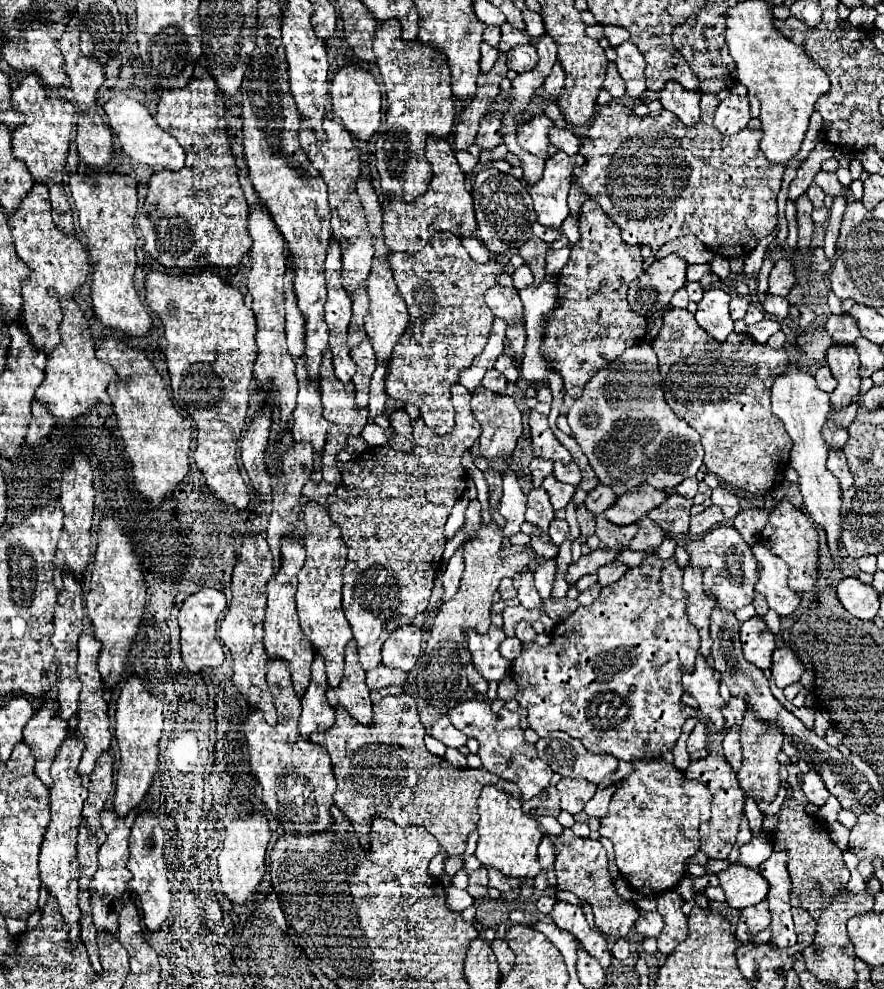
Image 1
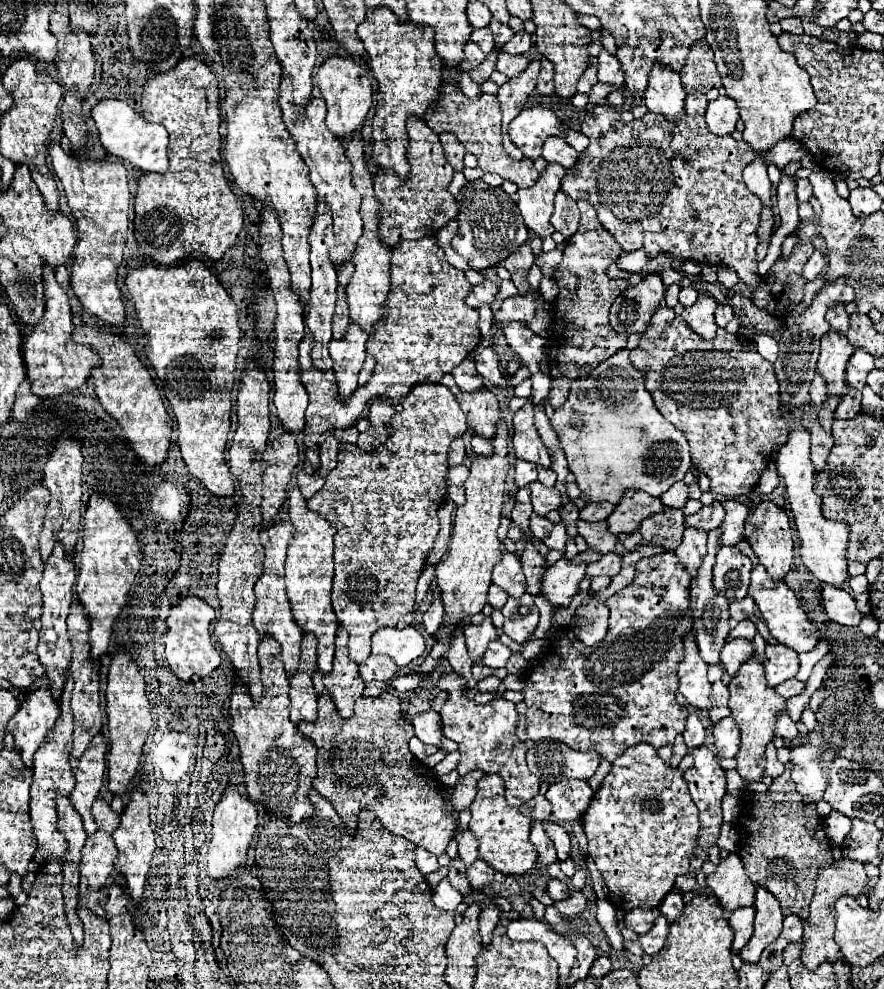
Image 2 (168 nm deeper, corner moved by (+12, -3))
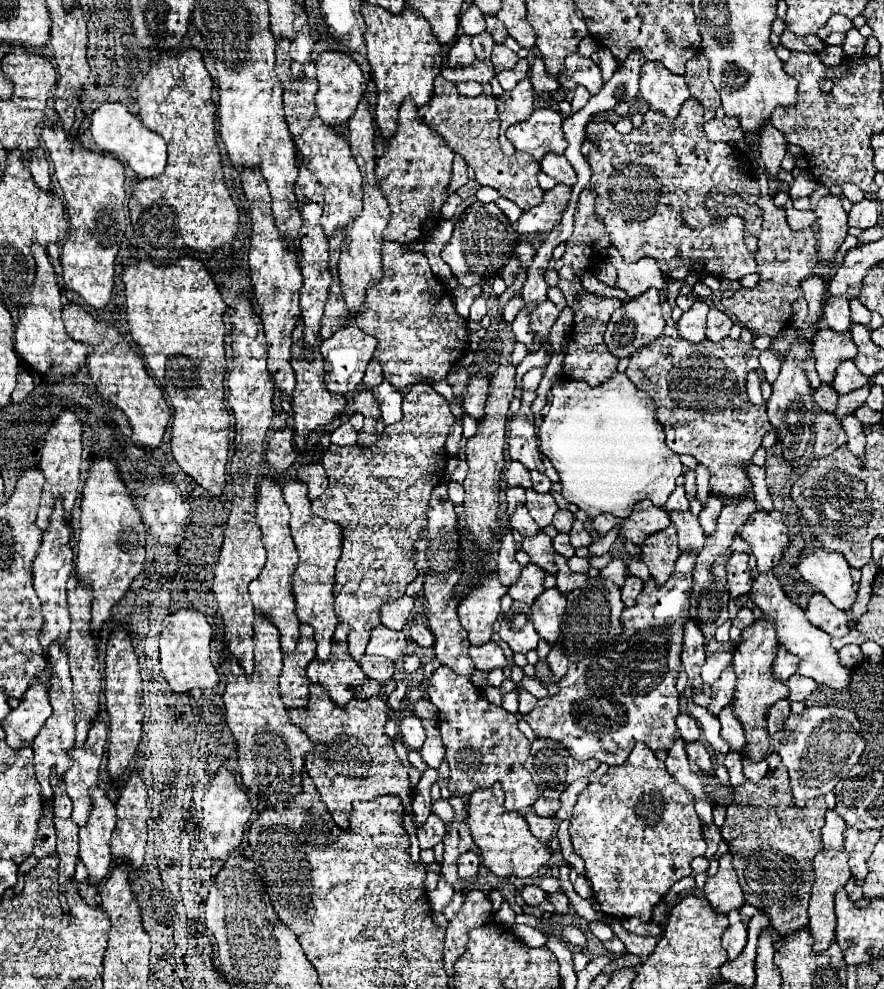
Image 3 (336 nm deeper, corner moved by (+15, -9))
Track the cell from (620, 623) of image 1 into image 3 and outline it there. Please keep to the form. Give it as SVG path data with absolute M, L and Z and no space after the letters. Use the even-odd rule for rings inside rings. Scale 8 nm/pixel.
M682 554L676 560L676 570L664 586L654 584L652 580L644 582L644 590L638 596L634 606L626 606L620 622L622 632L602 646L592 660L572 664L566 676L560 680L560 692L554 696L540 698L536 708L524 716L532 726L538 738L550 738L564 744L576 760L596 758L606 764L624 764L636 742L644 742L650 750L670 750L674 740L680 738L676 716L680 714L676 680L680 672L680 654L682 654L682 636L684 624L688 620L690 592L692 592L692 554Z

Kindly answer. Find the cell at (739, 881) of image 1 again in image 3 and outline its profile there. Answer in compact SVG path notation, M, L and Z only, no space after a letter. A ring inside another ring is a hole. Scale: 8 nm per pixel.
M726 852L726 854L722 854L722 858L718 862L720 862L718 874L708 878L704 892L716 912L728 914L732 910L740 910L744 906L744 892L738 884L734 868L732 868L732 856Z

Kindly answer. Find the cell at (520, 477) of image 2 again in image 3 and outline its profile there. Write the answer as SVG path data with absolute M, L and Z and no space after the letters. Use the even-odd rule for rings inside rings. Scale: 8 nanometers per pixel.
M510 462L508 472L506 472L506 482L508 486L520 486L520 488L530 488L530 472L520 464L520 462Z

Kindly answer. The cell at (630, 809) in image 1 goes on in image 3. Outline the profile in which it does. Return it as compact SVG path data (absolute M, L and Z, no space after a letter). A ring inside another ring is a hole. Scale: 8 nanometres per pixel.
M636 744L624 764L610 766L598 782L588 784L588 788L578 796L570 820L570 836L574 852L586 862L584 874L592 884L600 910L620 920L638 916L642 922L648 922L654 906L666 896L674 882L692 872L692 858L704 856L706 852L702 822L694 812L694 796L672 778L664 762L658 760L646 744Z

